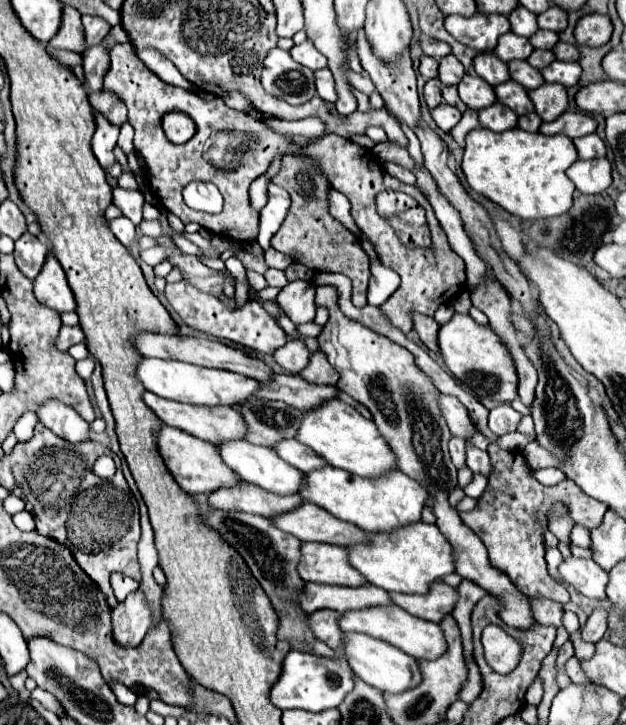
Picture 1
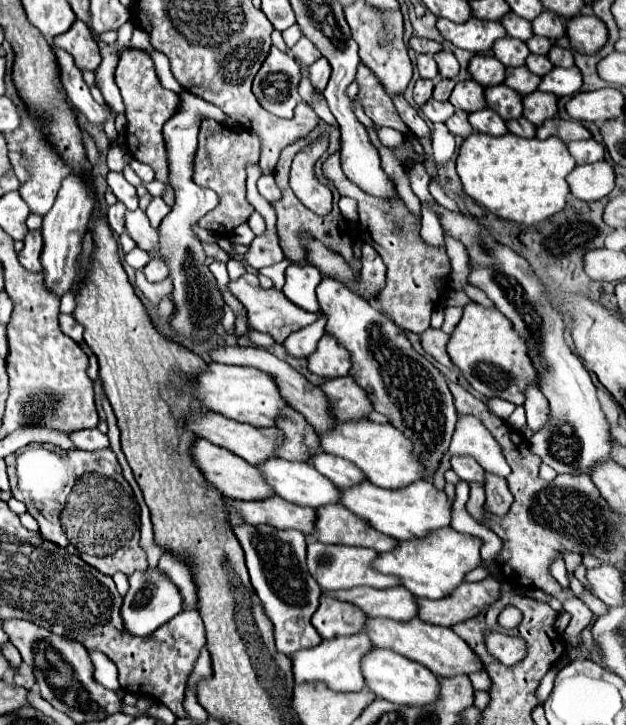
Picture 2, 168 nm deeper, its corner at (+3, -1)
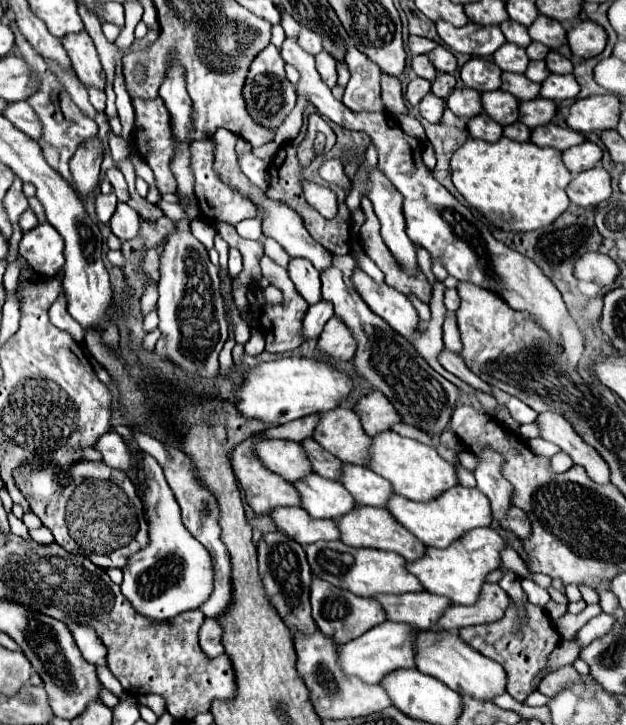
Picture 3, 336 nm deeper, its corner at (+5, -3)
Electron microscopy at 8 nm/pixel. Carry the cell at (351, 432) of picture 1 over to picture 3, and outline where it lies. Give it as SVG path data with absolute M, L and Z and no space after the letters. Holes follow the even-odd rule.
M384 431L382 435L374 437L370 469L388 479L398 495L408 497L412 501L432 501L444 491L458 485L456 467L442 459L434 447L428 447L416 439L402 437L394 431Z

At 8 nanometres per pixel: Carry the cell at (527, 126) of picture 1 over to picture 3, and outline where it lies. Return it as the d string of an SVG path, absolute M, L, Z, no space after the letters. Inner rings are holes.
M512 123L510 127L504 127L504 137L512 141L528 141L530 139L530 129L524 123Z

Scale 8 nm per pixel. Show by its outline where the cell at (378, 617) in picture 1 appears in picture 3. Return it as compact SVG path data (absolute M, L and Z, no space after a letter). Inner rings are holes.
M426 631L416 635L416 665L422 673L432 675L446 683L452 691L460 695L470 695L480 701L492 701L494 697L506 693L506 671L492 659L474 651L456 633L446 631Z

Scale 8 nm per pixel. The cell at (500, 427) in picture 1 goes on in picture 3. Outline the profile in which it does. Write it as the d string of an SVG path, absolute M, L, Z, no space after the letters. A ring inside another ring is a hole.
M512 397L512 399L508 401L508 409L510 409L510 415L512 415L518 423L534 423L534 419L538 417L538 413L536 413L532 407L528 407L526 403L522 403L522 401L516 399L516 397Z

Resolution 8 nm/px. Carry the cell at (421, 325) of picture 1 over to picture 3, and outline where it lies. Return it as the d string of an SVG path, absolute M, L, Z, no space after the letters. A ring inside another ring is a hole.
M444 349L444 351L438 355L438 361L440 361L440 365L442 365L446 371L458 375L458 379L462 379L464 383L468 383L468 385L474 387L476 391L494 395L494 387L490 387L486 381L482 381L478 375L474 375L474 373L466 367L466 363L464 363L464 359L462 359L460 355Z

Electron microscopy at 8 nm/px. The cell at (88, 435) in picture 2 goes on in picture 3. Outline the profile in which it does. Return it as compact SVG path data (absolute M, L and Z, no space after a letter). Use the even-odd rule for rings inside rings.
M116 431L102 435L102 439L96 443L96 449L102 453L106 465L120 469L138 489L142 489L142 499L150 525L148 545L132 555L130 563L122 569L124 581L120 587L124 597L138 613L154 621L168 621L178 613L198 609L214 589L212 557L182 525L180 507L174 499L170 485L166 483L162 467L152 455L140 449L130 449L130 445L124 443L124 439ZM138 467L142 467L144 483L140 483L138 479Z

